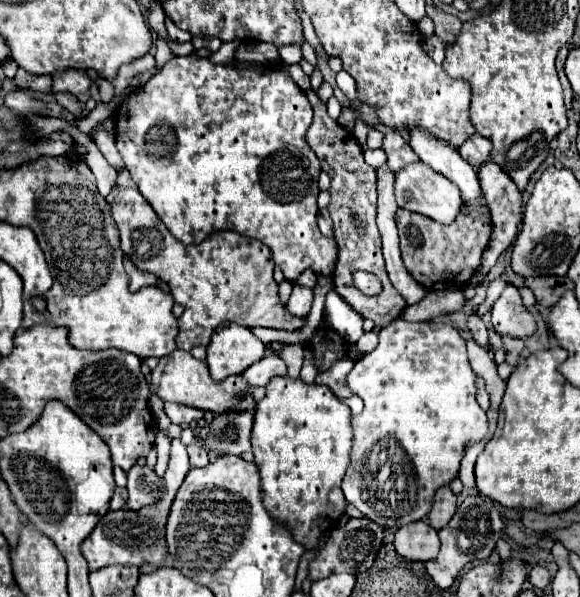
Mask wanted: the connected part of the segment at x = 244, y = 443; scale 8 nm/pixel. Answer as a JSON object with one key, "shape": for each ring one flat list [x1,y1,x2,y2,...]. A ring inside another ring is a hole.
{"shape":[[226,412,214,416,210,424,210,436,204,440,206,450,222,450,226,454,240,456,250,450,252,412]]}

